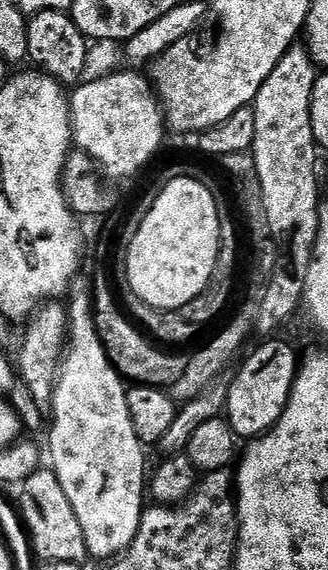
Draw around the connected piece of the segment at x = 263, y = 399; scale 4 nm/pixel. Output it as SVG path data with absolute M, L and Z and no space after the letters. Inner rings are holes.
M278 338L263 339L266 341L243 362L242 369L235 376L232 376L230 380L224 419L230 425L235 437L257 438L266 435L270 429L276 426L276 422L284 414L284 410L288 406L288 398L292 394L294 378L298 375L300 356L299 353L294 353L294 348L288 341L274 339Z

